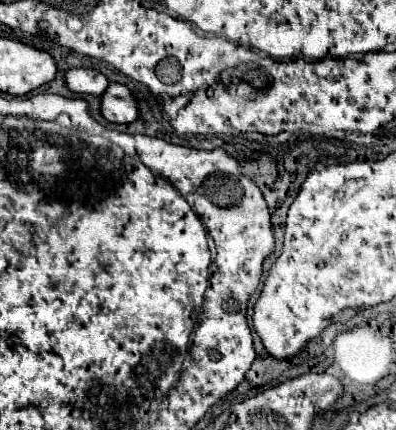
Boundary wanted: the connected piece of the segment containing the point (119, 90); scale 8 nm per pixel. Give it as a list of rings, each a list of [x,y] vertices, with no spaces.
[[[109,83],[101,95],[101,115],[111,123],[131,123],[137,119],[137,101],[125,85]]]

